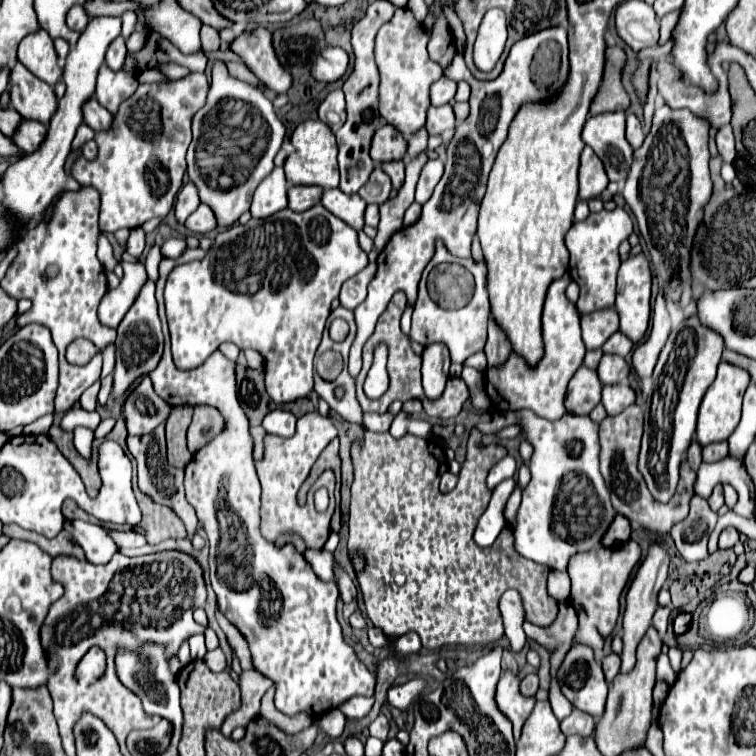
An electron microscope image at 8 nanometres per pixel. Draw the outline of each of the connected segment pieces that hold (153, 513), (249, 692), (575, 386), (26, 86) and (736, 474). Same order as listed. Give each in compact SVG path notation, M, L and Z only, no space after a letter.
M129 454L129 458L133 467L132 488L139 505L143 512L143 522L141 522L141 530L147 538L149 544L159 544L167 538L185 538L185 526L183 522L175 516L175 512L167 506L161 506L157 502L153 502L151 498L143 494L137 485L137 468L135 459Z
M245 670L239 674L239 686L241 686L241 706L239 710L231 712L221 727L221 732L226 737L231 737L233 728L247 726L249 718L259 716L259 700L261 696L273 686L273 680L261 676L257 670Z
M581 366L569 386L567 386L567 398L565 408L569 414L585 416L589 414L597 404L601 402L601 382L597 378L595 370L589 370L587 366Z
M15 62L9 72L11 106L23 116L31 120L39 120L47 124L57 110L57 98L49 84L35 78L21 62Z
M727 456L719 462L713 462L713 464L703 462L697 472L695 492L703 498L709 498L715 484L731 484L739 494L739 500L733 506L733 512L739 516L745 516L745 518L755 518L753 482L751 482L741 460Z

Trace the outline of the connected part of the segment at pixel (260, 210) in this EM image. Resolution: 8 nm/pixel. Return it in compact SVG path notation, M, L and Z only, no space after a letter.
M275 168L255 190L251 216L253 218L267 218L279 210L287 208L287 182L283 168Z

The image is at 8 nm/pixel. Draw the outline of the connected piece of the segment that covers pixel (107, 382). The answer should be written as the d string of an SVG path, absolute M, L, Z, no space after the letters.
M108 375L106 378L101 380L101 388L98 393L98 403L100 405L105 405L110 397L113 386L113 376Z

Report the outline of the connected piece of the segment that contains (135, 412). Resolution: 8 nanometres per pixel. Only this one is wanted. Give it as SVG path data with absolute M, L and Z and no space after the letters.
M143 376L139 386L123 402L123 418L127 434L141 436L153 432L163 420L167 420L171 406L153 392L149 376Z

